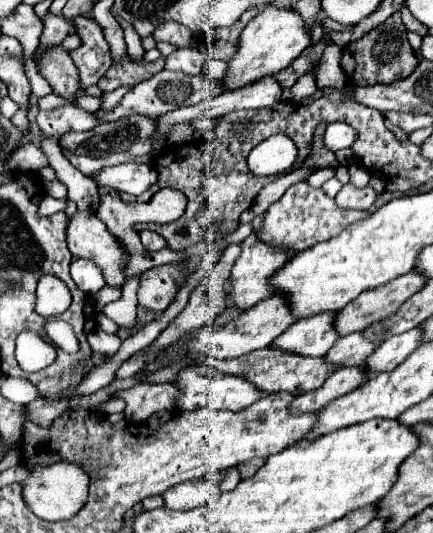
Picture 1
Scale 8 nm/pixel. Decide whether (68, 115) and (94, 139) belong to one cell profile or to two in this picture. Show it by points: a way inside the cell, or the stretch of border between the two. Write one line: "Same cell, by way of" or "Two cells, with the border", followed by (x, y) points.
Two cells, with the border (57, 140), (59, 138), (62, 138), (63, 134), (72, 131), (81, 133), (88, 132), (89, 130), (94, 130), (97, 126), (100, 126), (102, 123)

